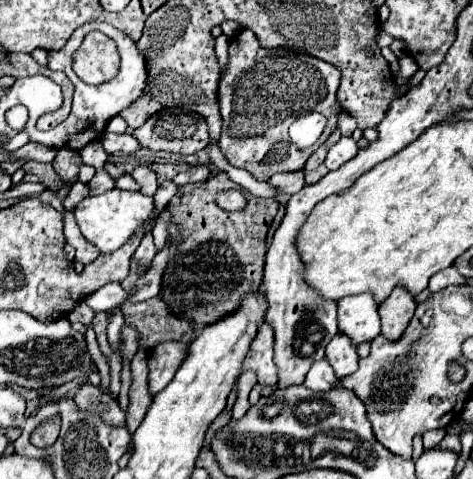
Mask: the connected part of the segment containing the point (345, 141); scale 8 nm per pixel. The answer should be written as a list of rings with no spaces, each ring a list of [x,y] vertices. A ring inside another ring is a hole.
[[[341,136],[339,142],[329,150],[327,154],[327,160],[325,160],[325,166],[329,170],[337,170],[341,164],[345,164],[349,158],[353,158],[353,154],[357,154],[357,142],[349,136]]]

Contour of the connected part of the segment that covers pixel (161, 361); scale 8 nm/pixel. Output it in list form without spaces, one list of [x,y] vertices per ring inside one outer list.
[[[177,340],[161,342],[151,350],[149,360],[147,360],[149,362],[149,394],[151,396],[161,392],[171,382],[173,374],[177,372],[179,364],[185,358],[185,350],[187,350],[187,344],[177,342]]]

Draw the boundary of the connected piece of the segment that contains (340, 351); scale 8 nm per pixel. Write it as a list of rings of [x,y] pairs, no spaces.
[[[335,334],[327,346],[327,360],[333,366],[337,378],[345,378],[349,374],[353,374],[357,370],[357,348],[353,346],[353,342],[349,342],[349,338],[345,338],[345,334]]]

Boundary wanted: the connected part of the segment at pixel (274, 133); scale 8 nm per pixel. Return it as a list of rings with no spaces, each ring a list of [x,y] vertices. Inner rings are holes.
[[[247,28],[239,30],[239,34],[229,42],[229,62],[225,66],[225,70],[221,72],[221,80],[219,80],[219,108],[221,108],[221,116],[223,116],[223,132],[221,132],[221,152],[223,156],[237,168],[247,170],[249,174],[253,174],[257,180],[269,180],[273,174],[277,172],[297,172],[303,170],[307,158],[315,152],[315,148],[319,144],[323,144],[327,140],[327,136],[333,132],[333,128],[337,126],[337,114],[341,112],[335,92],[339,88],[339,70],[319,58],[313,58],[309,54],[303,52],[291,52],[285,48],[279,50],[265,50],[261,48],[261,44],[257,42],[255,34]],[[305,112],[321,112],[325,118],[329,118],[329,128],[321,134],[319,142],[315,146],[309,146],[305,150],[299,150],[287,134],[289,124],[299,118]]]

